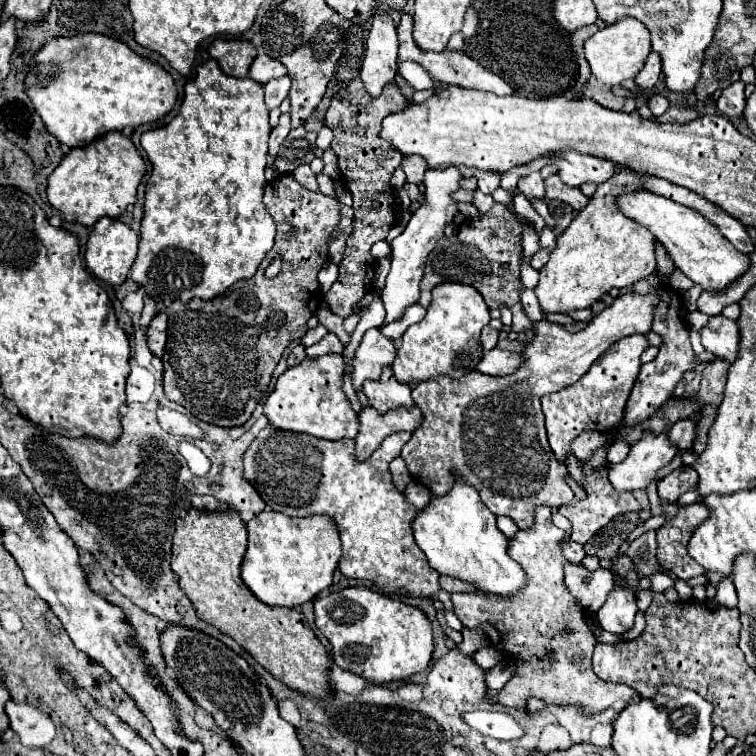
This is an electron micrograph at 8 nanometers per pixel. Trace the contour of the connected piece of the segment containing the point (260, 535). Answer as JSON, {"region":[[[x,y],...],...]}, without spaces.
{"region":[[[263,510],[247,522],[249,546],[241,564],[241,578],[249,590],[269,606],[287,606],[295,608],[313,600],[321,590],[329,588],[333,582],[333,572],[341,558],[341,538],[335,522],[329,516],[309,516],[309,518],[291,518],[275,510]]]}

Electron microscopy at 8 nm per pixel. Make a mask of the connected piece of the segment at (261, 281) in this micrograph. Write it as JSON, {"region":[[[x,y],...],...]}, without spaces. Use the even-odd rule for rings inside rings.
{"region":[[[291,174],[277,176],[265,188],[263,202],[277,224],[277,236],[271,252],[263,258],[259,270],[253,278],[235,282],[231,290],[213,300],[191,300],[189,304],[173,302],[167,308],[169,316],[169,338],[163,356],[165,368],[165,396],[183,408],[187,408],[195,418],[217,424],[225,428],[239,426],[247,422],[257,406],[257,402],[267,394],[271,374],[291,340],[303,338],[307,332],[307,320],[317,312],[321,302],[321,286],[317,282],[317,272],[327,262],[327,240],[339,222],[339,202],[321,192],[309,192],[295,182]],[[289,228],[297,228],[293,238],[285,238]],[[275,254],[283,254],[281,272],[275,278],[265,278],[265,268]]]}

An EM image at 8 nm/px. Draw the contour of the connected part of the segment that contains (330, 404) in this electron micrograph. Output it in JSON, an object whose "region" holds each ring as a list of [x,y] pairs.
{"region":[[[325,354],[317,358],[307,356],[299,366],[285,370],[277,380],[275,390],[263,404],[269,424],[279,430],[303,432],[325,440],[355,438],[359,422],[357,412],[351,408],[349,398],[341,390],[343,366],[345,362],[341,354]]]}

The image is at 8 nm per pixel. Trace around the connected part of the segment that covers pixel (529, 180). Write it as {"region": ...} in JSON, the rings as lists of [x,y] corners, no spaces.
{"region":[[[539,172],[529,174],[529,176],[523,176],[523,178],[519,180],[519,186],[517,186],[517,188],[519,188],[519,192],[525,194],[527,198],[533,198],[533,196],[537,196],[537,198],[545,198],[543,178],[541,178]]]}

